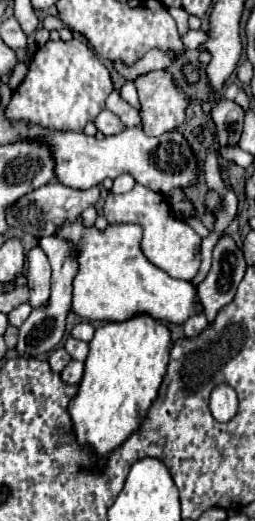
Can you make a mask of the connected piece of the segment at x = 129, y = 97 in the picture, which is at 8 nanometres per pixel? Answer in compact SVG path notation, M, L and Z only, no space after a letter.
M126 81L126 83L122 85L120 97L122 97L126 103L130 103L134 109L140 109L140 103L138 103L138 99L136 99L136 87L134 87L132 81Z

